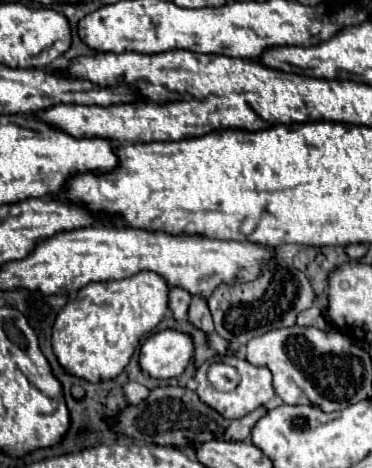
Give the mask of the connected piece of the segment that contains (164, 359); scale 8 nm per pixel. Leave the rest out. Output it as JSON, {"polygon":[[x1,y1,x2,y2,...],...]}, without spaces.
{"polygon":[[164,329,150,335,140,349,140,367,156,379,172,379,184,373,194,357,194,341,188,333]]}

